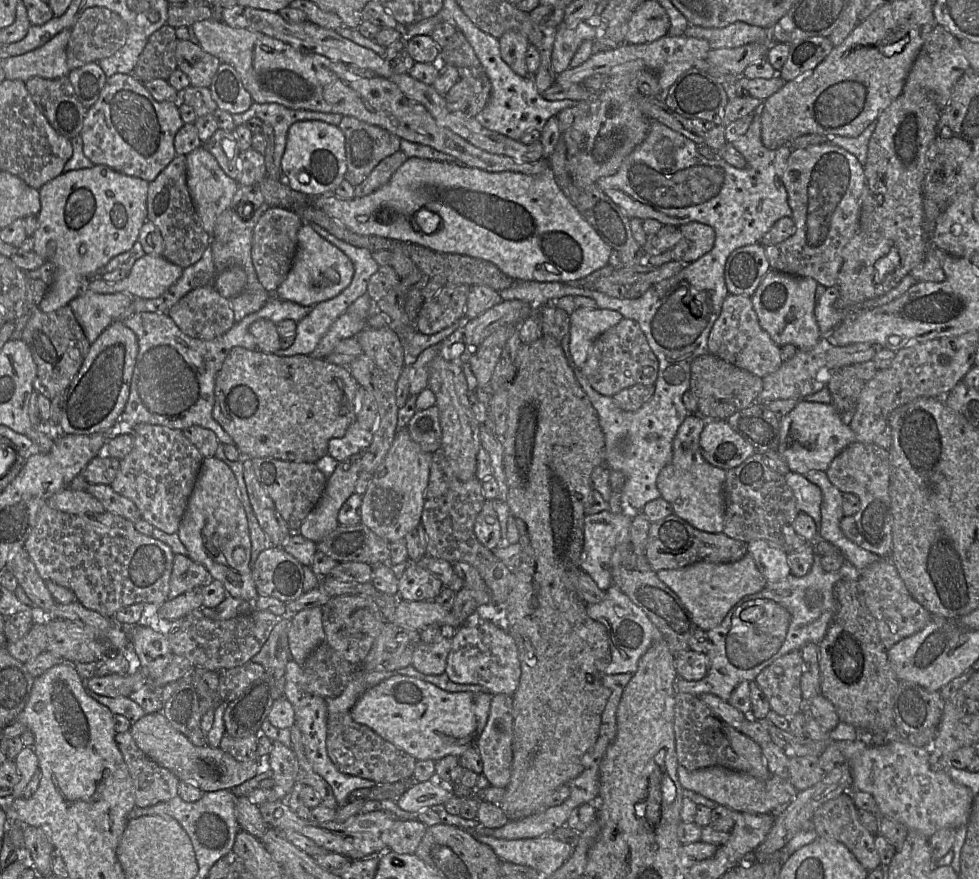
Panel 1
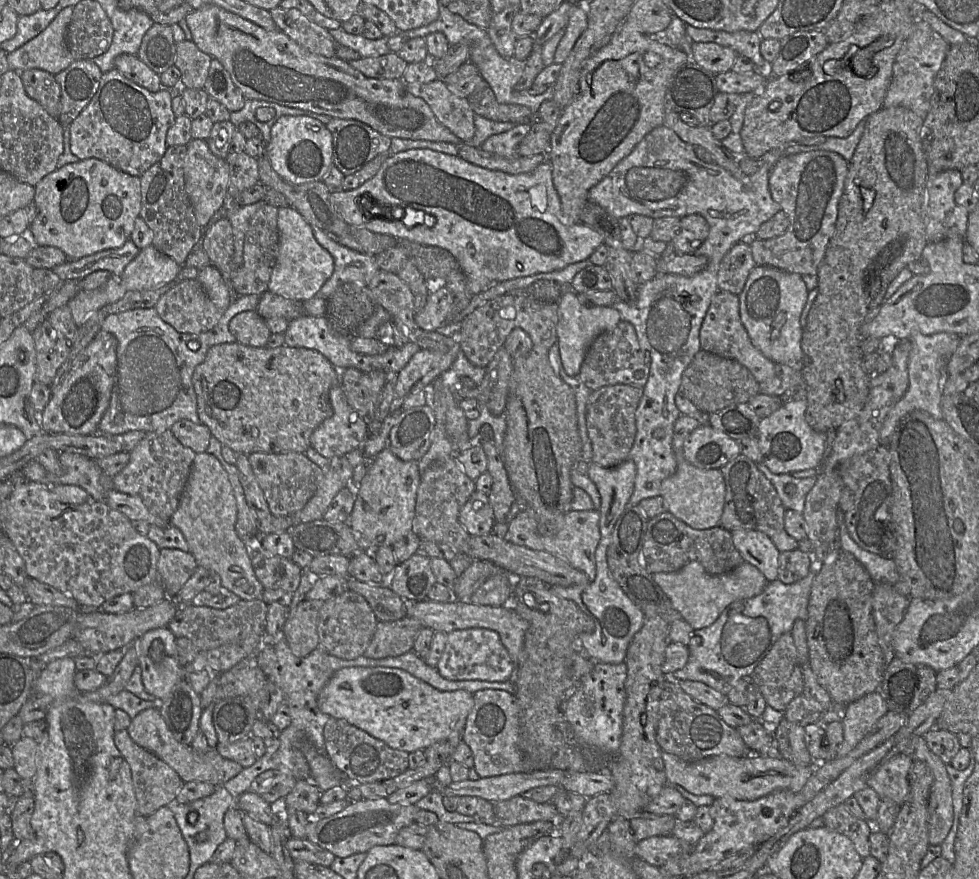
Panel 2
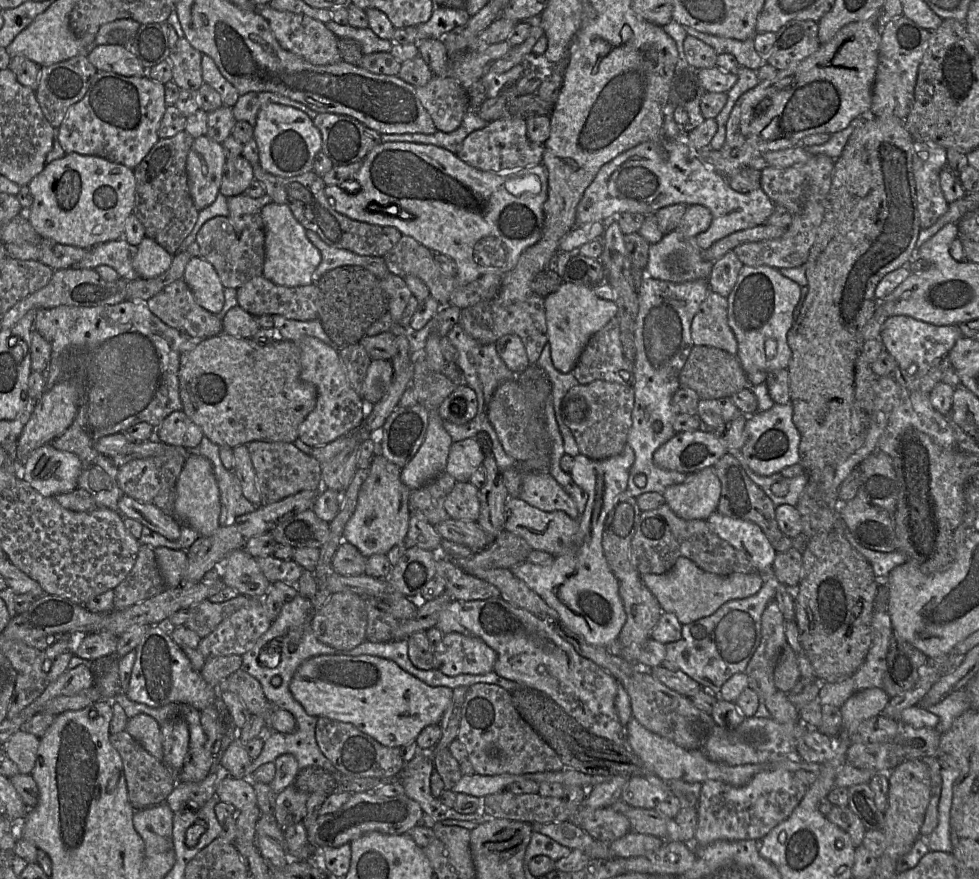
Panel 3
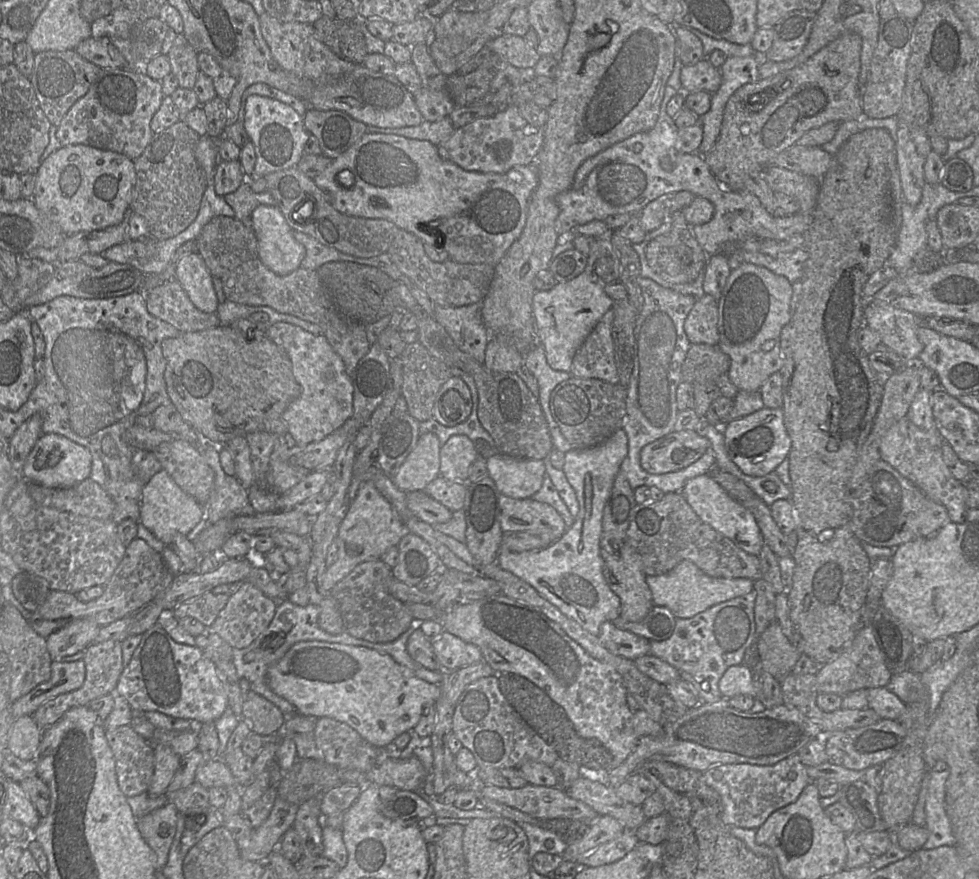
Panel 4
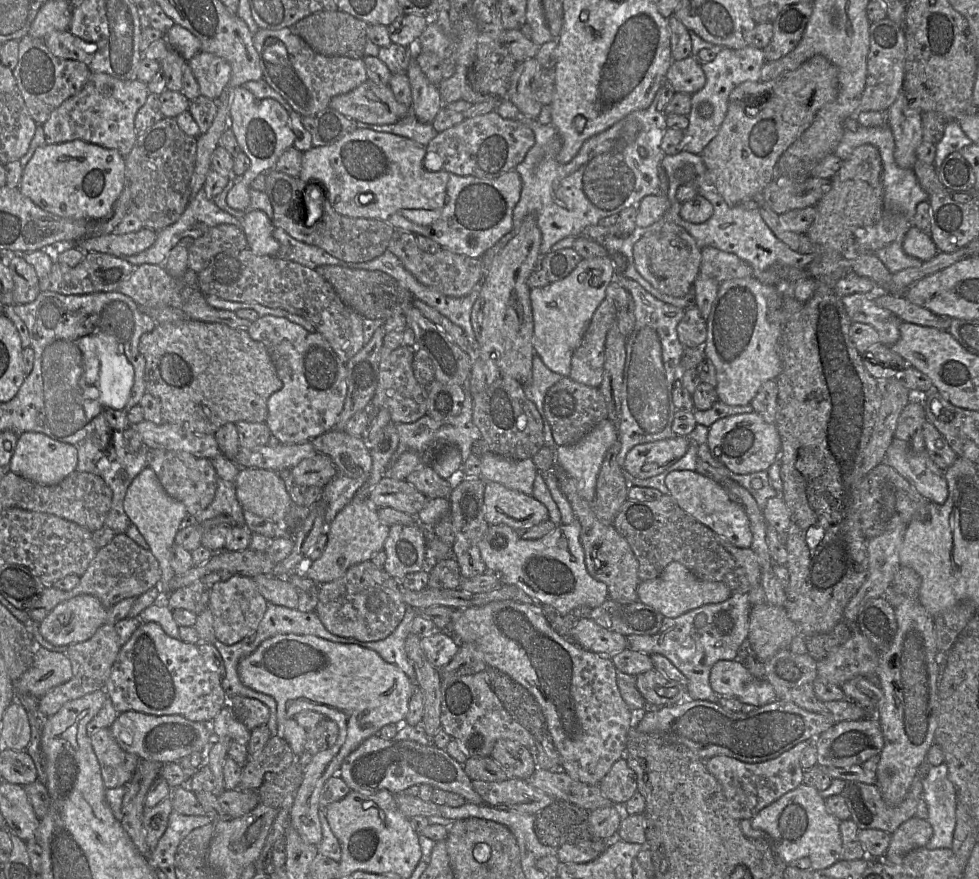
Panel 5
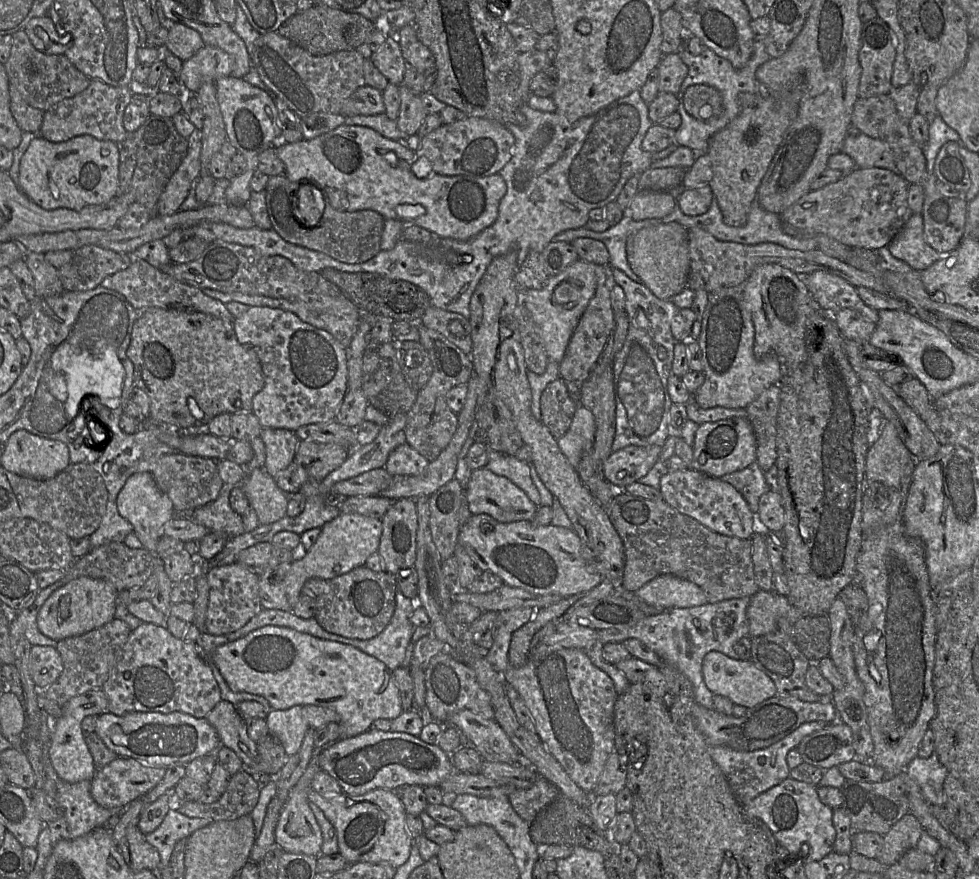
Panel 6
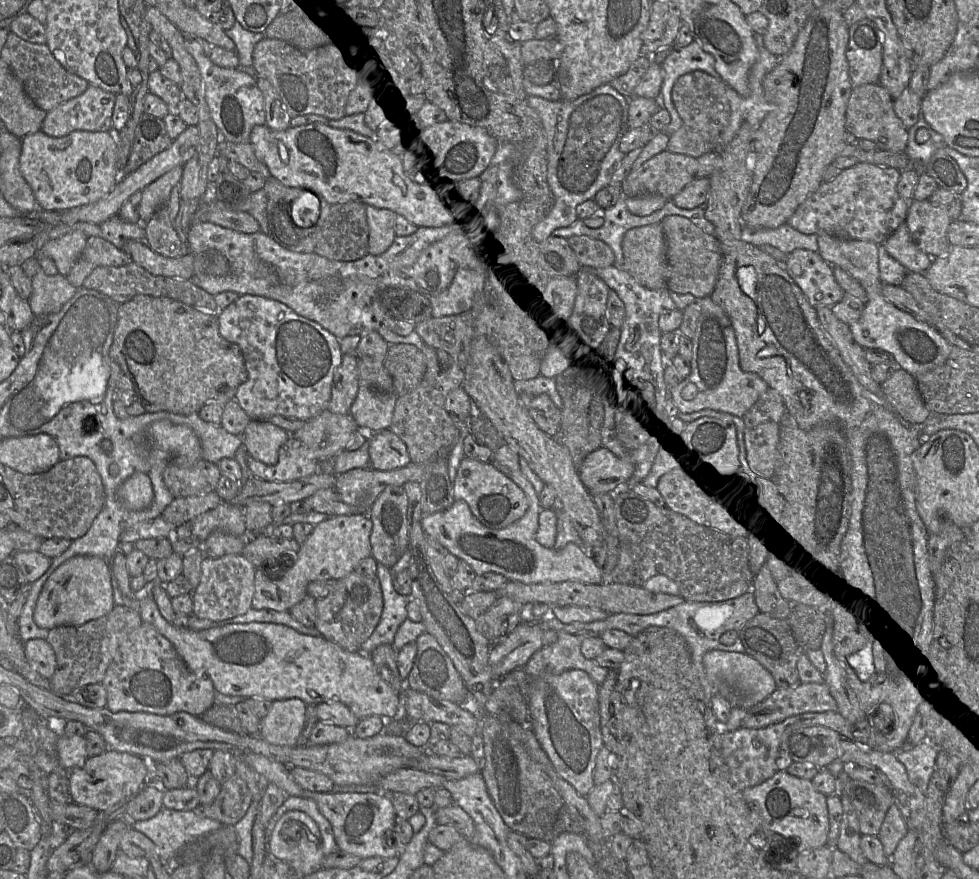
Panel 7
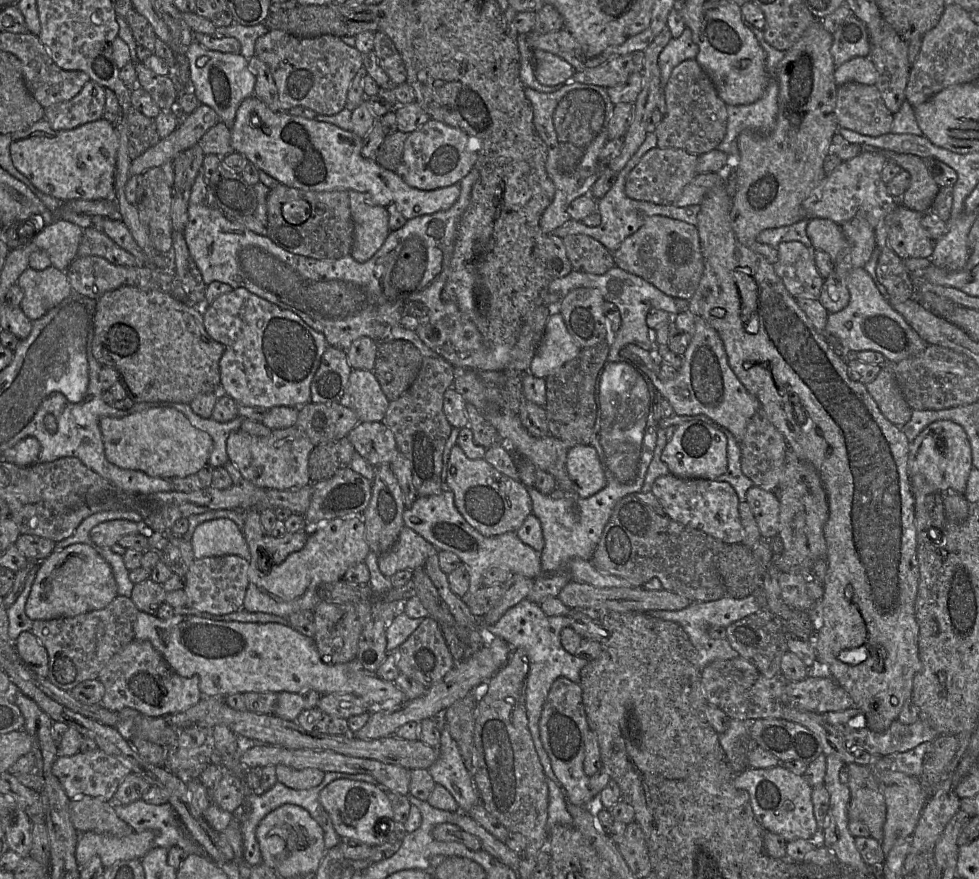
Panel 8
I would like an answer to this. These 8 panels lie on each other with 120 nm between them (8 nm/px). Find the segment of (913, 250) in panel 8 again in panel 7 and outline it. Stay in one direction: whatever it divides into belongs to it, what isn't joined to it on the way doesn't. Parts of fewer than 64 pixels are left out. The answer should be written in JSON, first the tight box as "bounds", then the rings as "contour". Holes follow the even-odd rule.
{"bounds":[905,199,952,258],"contour":[[[928,199],[908,202],[905,223],[911,239],[932,258],[947,254],[951,246],[947,230],[952,220],[948,205],[936,205]]]}

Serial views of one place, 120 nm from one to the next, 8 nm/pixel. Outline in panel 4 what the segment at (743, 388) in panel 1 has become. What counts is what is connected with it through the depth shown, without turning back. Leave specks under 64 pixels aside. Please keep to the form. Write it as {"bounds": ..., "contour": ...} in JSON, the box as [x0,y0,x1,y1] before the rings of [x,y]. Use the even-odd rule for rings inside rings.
{"bounds":[682,344,730,383],"contour":[[[693,344],[689,348],[685,360],[682,364],[682,381],[694,383],[714,383],[715,380],[728,373],[730,368],[730,358],[724,354],[717,346],[706,344]]]}

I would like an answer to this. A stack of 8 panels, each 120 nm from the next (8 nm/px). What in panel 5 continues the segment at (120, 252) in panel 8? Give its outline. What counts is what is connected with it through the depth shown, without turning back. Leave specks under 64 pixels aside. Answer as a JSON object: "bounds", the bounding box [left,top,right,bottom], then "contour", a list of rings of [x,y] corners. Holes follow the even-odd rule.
{"bounds":[39,251,134,295],"contour":[[[90,251],[85,253],[82,261],[74,267],[54,261],[50,273],[39,279],[39,289],[40,292],[52,291],[65,295],[118,291],[121,284],[130,277],[134,268],[124,258]]]}

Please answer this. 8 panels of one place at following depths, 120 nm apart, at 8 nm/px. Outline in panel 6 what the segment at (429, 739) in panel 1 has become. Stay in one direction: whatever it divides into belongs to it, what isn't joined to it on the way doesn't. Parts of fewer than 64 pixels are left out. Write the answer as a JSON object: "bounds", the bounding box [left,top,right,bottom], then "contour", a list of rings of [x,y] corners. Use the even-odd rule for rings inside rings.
{"bounds":[210,626,404,857],"contour":[[[264,626],[256,629],[218,646],[210,655],[210,663],[218,668],[232,691],[263,696],[272,709],[286,710],[295,705],[333,709],[340,717],[340,739],[367,732],[375,720],[393,720],[404,711],[393,673],[385,663],[351,645],[320,639],[292,628]],[[316,755],[313,761],[301,776],[300,780],[293,787],[289,798],[284,805],[275,827],[275,843],[284,852],[305,854],[318,857],[322,847],[322,831],[309,806],[308,793],[312,789],[311,782],[317,771],[321,770],[316,763]]]}

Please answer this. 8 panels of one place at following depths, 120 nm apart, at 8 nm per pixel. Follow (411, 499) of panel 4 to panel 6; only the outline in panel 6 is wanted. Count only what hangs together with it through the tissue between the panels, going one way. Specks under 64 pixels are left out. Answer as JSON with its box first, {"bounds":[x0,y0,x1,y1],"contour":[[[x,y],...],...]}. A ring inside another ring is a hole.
{"bounds":[330,468,393,496],"contour":[[[384,468],[373,469],[358,476],[335,483],[330,494],[350,496],[378,496],[393,481]]]}

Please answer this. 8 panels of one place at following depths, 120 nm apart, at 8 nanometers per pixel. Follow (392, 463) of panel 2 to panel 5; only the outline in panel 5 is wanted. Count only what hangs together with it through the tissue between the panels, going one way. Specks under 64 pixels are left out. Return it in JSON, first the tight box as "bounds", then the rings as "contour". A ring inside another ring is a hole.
{"bounds":[303,499,390,586],"contour":[[[353,499],[328,524],[326,547],[317,560],[308,561],[303,573],[319,586],[342,577],[353,565],[370,561],[373,555],[383,550],[390,526],[378,516],[377,508],[367,499]]]}

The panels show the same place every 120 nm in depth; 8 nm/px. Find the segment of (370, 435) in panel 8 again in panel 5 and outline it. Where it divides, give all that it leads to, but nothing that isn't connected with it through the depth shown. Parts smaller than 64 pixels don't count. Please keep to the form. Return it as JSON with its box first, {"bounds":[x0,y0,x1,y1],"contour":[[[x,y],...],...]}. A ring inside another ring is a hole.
{"bounds":[406,463,455,498],"contour":[[[428,463],[420,465],[415,471],[410,473],[406,480],[413,485],[418,491],[430,498],[447,498],[455,485],[440,477]]]}

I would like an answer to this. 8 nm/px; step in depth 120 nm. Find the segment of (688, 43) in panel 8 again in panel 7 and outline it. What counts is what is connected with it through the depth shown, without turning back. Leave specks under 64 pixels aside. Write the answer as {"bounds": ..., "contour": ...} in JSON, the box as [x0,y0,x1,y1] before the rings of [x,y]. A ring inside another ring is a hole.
{"bounds":[659,38,720,135],"contour":[[[695,38],[688,46],[673,46],[669,55],[662,62],[661,68],[663,83],[659,101],[661,107],[666,109],[671,116],[670,123],[666,128],[666,133],[669,135],[682,125],[682,119],[672,101],[672,87],[676,80],[681,75],[695,70],[704,71],[715,78],[720,78],[720,76],[715,70],[714,57],[706,53]]]}

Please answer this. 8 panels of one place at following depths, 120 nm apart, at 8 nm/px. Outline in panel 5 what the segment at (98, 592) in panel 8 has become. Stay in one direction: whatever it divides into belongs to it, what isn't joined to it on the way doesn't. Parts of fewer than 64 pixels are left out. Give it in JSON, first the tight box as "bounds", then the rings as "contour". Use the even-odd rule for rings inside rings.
{"bounds":[39,595,107,646],"contour":[[[78,595],[53,608],[39,624],[39,632],[55,646],[69,646],[90,638],[105,623],[107,612],[96,597]]]}

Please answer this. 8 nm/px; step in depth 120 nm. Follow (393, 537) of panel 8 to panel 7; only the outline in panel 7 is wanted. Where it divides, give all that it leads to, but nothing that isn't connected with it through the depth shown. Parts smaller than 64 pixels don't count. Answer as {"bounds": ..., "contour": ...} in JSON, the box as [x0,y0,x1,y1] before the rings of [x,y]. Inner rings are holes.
{"bounds":[366,486,409,569],"contour":[[[388,486],[366,512],[372,521],[371,555],[389,569],[409,548],[408,497],[402,486]]]}

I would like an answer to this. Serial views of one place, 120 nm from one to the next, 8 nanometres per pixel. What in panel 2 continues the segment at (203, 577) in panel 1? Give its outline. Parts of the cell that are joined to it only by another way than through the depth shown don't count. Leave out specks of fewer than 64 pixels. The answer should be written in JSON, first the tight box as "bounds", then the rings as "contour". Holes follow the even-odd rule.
{"bounds":[157,548,198,598],"contour":[[[176,548],[160,549],[157,563],[158,580],[167,597],[174,598],[194,573],[198,564],[193,554]]]}

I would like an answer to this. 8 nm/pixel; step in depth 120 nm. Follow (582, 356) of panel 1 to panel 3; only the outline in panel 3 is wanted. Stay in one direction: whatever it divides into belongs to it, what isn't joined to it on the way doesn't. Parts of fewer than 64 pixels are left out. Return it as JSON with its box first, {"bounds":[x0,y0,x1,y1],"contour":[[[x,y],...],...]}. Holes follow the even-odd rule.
{"bounds":[544,283,617,373],"contour":[[[562,283],[557,291],[544,298],[548,344],[554,367],[561,373],[570,373],[593,334],[617,315],[614,301],[597,297],[593,287]]]}

